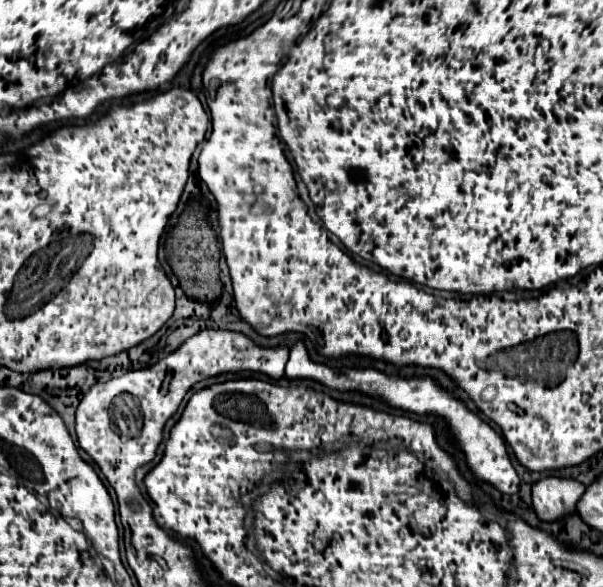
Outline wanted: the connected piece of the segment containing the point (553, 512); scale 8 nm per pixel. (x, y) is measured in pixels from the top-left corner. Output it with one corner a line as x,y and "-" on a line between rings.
545,478
533,486
533,508
543,522
557,522
577,512
583,484
573,478

